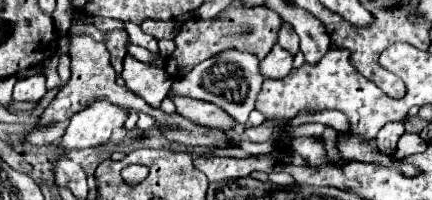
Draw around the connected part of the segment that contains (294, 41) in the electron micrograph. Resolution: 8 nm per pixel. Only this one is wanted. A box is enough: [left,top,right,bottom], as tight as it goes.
[278,22,300,54]

